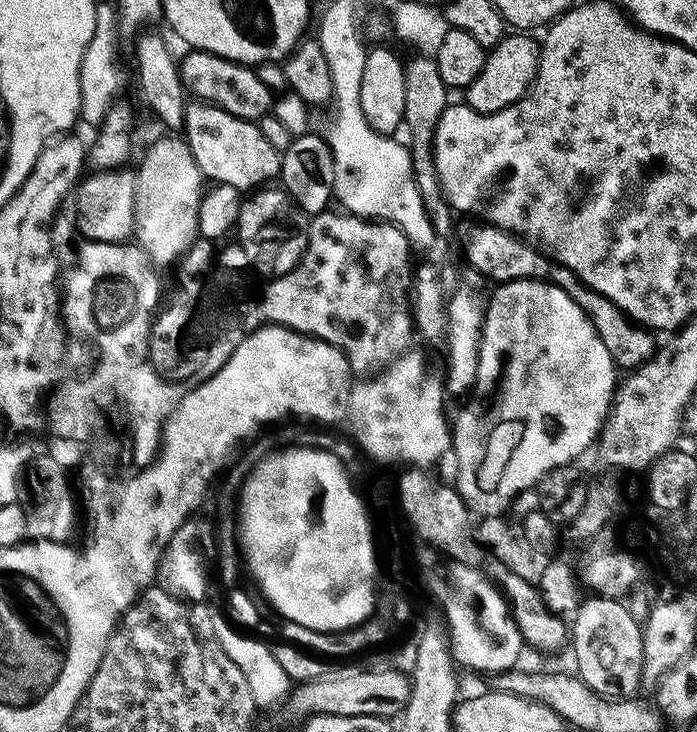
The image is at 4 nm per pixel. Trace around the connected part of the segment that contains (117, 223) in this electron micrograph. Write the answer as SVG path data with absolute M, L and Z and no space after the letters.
M127 167L106 168L85 175L75 189L78 200L78 230L86 238L122 244L133 239L136 226L136 174Z

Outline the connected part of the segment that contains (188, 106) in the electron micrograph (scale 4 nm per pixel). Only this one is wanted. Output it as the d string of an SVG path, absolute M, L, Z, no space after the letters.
M193 99L185 103L182 136L188 141L194 162L198 162L200 171L209 181L234 186L240 193L248 194L279 177L282 153L262 138L259 123L234 118L234 114L226 114L226 110L205 100Z

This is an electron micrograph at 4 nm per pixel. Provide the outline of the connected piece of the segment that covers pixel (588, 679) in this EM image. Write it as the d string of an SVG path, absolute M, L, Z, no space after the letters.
M589 595L581 599L579 608L570 616L570 648L576 659L575 675L595 696L610 700L628 698L642 684L641 625L620 600Z

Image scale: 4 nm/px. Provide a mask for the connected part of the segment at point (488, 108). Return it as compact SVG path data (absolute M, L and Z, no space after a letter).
M504 35L485 55L478 78L474 78L474 82L470 82L470 86L463 89L463 103L476 112L486 113L497 112L522 99L536 79L536 71L540 65L540 44L537 37L535 40L532 36L535 35Z

